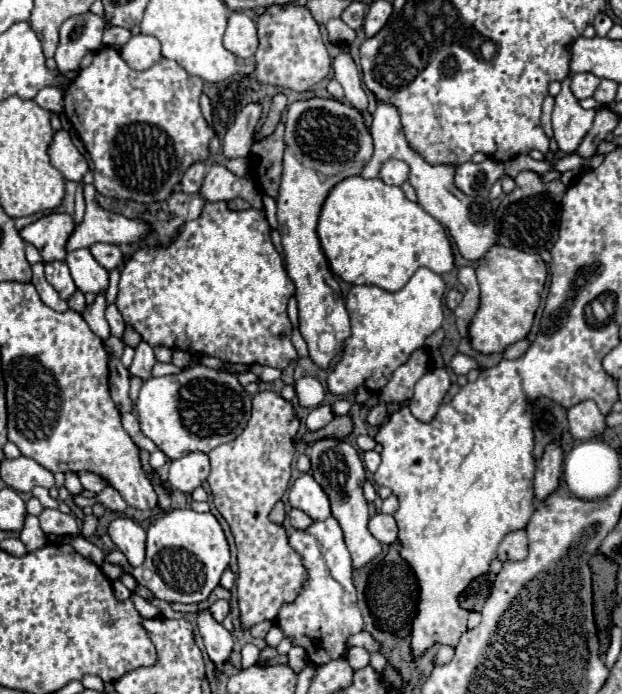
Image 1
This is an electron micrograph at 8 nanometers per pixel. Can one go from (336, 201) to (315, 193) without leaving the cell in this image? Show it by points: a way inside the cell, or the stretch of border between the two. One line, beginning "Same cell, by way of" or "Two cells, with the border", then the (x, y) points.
Two cells, with the border (339, 279), (330, 269), (328, 260), (322, 251), (317, 234), (318, 219), (322, 205), (332, 187), (348, 177), (361, 176)

